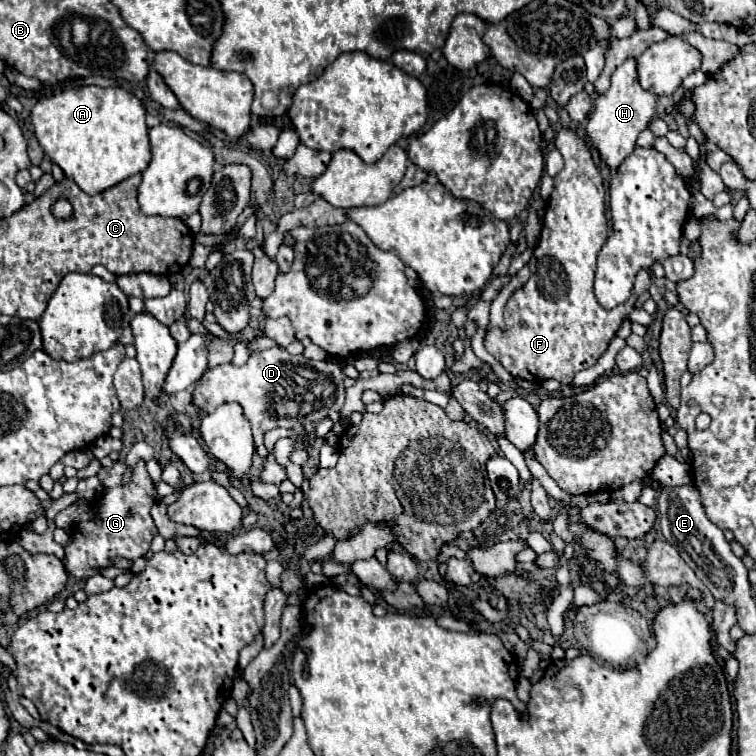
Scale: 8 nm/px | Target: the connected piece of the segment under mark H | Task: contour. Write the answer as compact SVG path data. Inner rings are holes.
M627 59L611 75L611 87L607 89L607 93L597 97L595 107L589 113L589 119L585 125L585 133L589 135L593 147L599 151L601 161L605 161L611 171L615 171L633 153L637 135L647 127L647 123L655 115L655 105L657 105L655 95L641 89L641 85L637 83L635 59Z

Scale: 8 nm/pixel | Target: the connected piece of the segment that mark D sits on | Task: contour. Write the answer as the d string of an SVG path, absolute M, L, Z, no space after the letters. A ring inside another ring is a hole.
M271 347L251 355L243 367L223 363L207 369L195 383L191 399L193 405L205 415L213 413L223 403L239 403L251 425L257 455L267 459L269 451L263 447L263 435L267 431L277 427L297 427L299 431L323 421L325 417L333 417L345 403L345 387L337 363L311 361L303 355L289 355L283 347Z

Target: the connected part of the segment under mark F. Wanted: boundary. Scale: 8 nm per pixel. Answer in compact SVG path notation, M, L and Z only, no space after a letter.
M561 129L555 147L565 159L565 167L553 177L555 189L545 205L539 243L529 261L529 281L517 289L505 305L505 331L491 327L485 349L513 375L525 381L557 379L569 385L581 369L593 367L607 351L623 319L633 311L637 297L649 289L651 277L639 271L631 297L615 309L603 309L593 293L597 253L607 239L605 187L597 165L585 143L569 129Z

